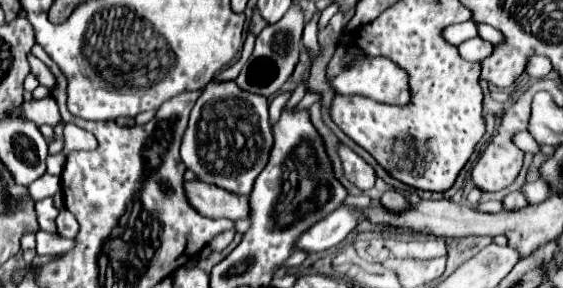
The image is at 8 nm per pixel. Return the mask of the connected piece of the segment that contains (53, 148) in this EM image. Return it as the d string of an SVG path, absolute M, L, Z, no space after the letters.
M57 125L54 127L54 139L48 144L49 154L57 154L62 151L64 147L64 136L63 136L63 126Z

